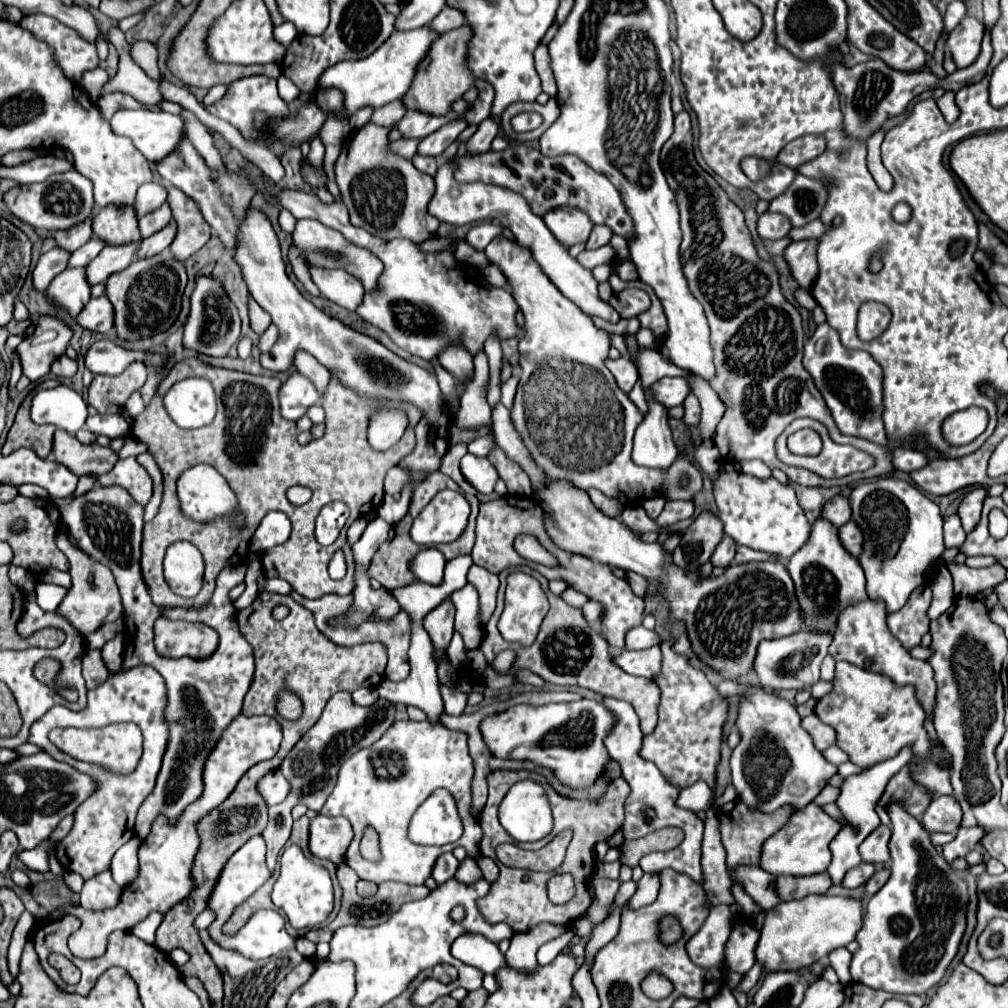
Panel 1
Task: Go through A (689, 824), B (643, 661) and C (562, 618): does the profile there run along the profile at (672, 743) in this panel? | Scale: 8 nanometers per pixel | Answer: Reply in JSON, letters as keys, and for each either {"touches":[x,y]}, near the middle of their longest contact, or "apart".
{"A":{"touches":[656,765]},"B":{"touches":[660,663]},"C":{"touches":[657,707]}}

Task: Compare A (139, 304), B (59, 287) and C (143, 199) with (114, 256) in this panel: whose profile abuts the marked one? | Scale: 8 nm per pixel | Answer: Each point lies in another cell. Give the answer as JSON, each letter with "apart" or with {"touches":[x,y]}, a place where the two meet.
{"A":{"touches":[122,269]},"B":{"touches":[85,277]},"C":"apart"}

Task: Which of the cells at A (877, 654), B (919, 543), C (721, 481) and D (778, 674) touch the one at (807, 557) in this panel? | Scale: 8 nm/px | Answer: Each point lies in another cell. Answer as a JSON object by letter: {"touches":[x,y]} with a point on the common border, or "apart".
{"A":{"touches":[843,608]},"B":{"touches":[864,576]},"C":{"touches":[803,544]},"D":{"touches":[818,631]}}

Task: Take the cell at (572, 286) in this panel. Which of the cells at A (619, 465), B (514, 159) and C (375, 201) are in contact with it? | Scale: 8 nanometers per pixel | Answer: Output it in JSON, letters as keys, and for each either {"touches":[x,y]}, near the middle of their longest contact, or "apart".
{"A":{"touches":[552,281]},"B":{"touches":[498,186]},"C":{"touches":[430,200]}}

